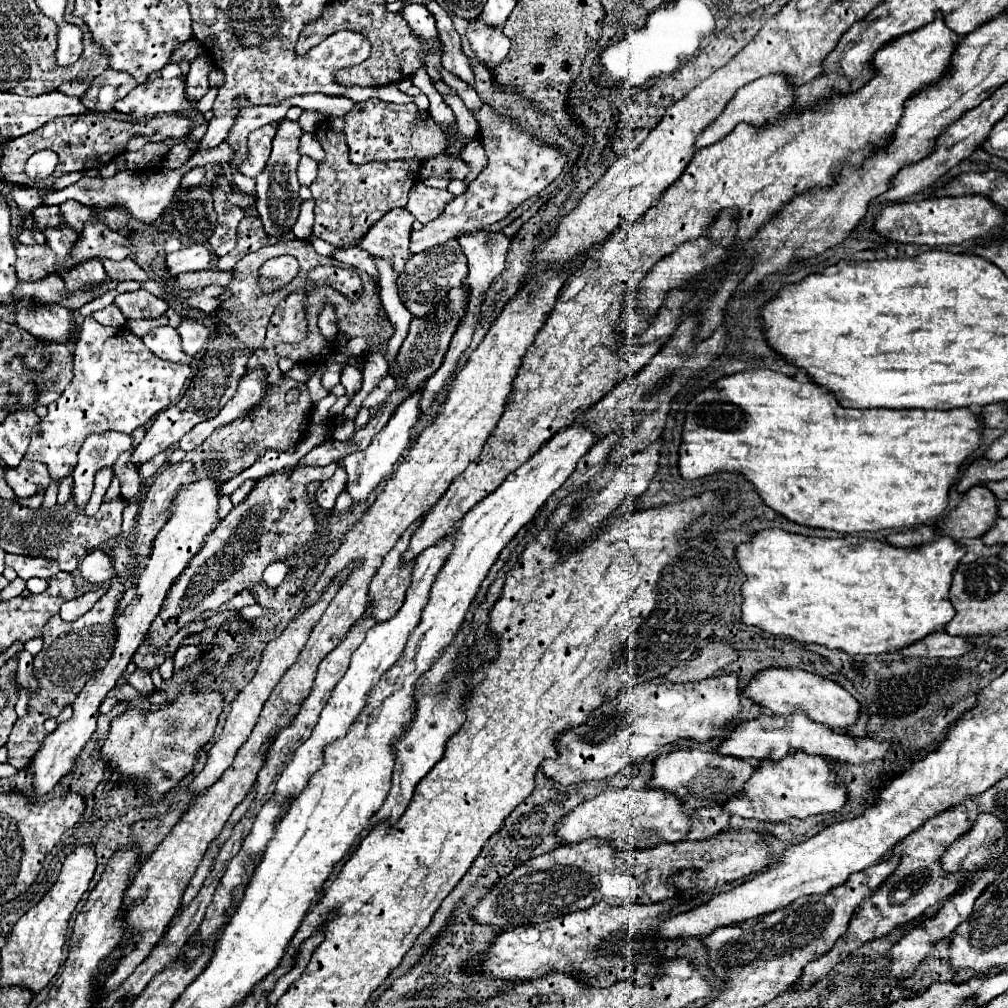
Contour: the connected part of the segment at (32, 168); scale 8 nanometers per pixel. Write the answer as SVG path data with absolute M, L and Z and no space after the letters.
M42 150L34 156L30 156L30 160L26 162L26 174L30 178L46 178L54 172L56 164L58 164L58 156L50 150Z

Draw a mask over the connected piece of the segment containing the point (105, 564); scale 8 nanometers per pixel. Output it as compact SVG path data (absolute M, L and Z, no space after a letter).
M94 550L92 554L88 554L88 556L82 560L80 572L82 572L82 578L84 578L86 582L102 584L102 582L108 582L108 580L114 576L116 570L114 570L112 558L110 558L104 550Z

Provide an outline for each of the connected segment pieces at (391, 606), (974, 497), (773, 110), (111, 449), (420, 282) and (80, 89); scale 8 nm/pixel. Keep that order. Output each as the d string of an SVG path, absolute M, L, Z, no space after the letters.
M416 522L414 526L410 526L410 530L406 530L406 534L402 534L398 544L386 554L382 566L378 568L376 576L370 582L368 608L364 614L372 616L376 622L390 620L404 602L406 590L410 586L410 566L414 566L414 564L412 562L404 564L400 560L400 556L408 548L410 536L414 534L414 530L418 526L420 526L420 522Z
M984 486L970 488L960 504L944 518L942 534L960 540L960 538L980 538L998 518L998 502L994 494Z
M770 74L766 78L760 78L760 80L754 80L752 84L746 84L742 86L734 98L726 104L726 108L722 110L722 114L710 122L706 126L706 130L700 134L700 138L694 142L694 150L700 150L704 146L710 146L710 144L716 144L718 140L722 140L724 136L728 136L736 124L740 122L746 122L754 128L760 128L760 126L766 126L766 124L772 124L776 118L780 118L784 114L784 110L792 104L792 98L794 98L794 86L784 78L784 76L776 76L776 74Z
M104 432L92 434L84 440L78 452L78 464L74 468L74 492L72 496L78 500L78 508L82 510L92 494L94 476L100 468L108 468L116 462L116 458L132 446L132 438L122 432Z
M456 240L424 250L406 262L406 270L398 278L400 300L412 312L412 316L430 314L434 306L442 306L442 298L446 298L446 290L454 286L462 286L462 278L466 276L466 270L468 270L466 256L462 254Z
M66 82L66 84L58 86L58 90L62 94L68 94L68 96L82 96L88 90L88 84L84 84L84 82Z

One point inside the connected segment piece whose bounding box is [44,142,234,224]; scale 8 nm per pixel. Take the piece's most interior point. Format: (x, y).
(148, 196)

